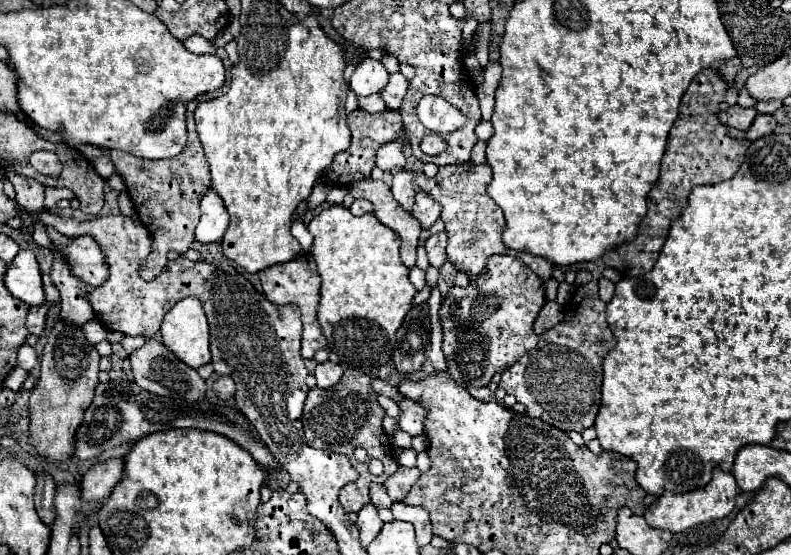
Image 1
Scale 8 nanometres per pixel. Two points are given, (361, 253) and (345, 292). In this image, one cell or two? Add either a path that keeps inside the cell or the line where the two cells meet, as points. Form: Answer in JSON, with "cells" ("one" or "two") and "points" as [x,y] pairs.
{"cells":"one","points":[[343,269]]}

